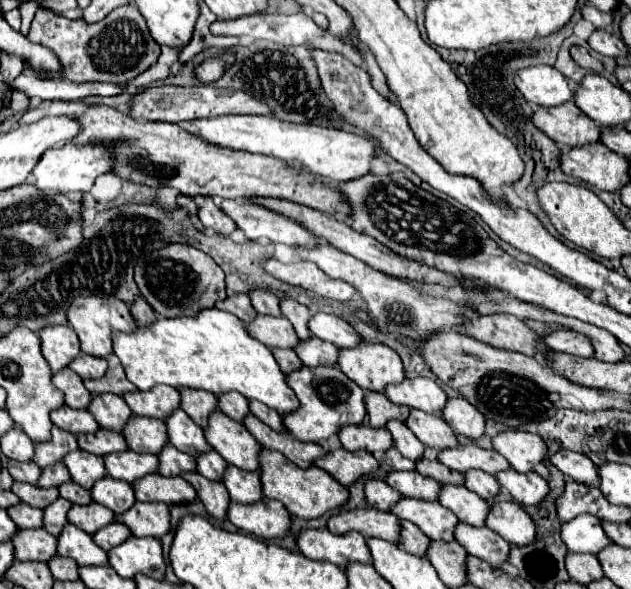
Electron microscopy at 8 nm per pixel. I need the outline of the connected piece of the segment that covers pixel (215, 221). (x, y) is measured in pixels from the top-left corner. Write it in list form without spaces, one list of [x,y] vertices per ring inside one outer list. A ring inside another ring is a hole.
[[[208,197],[206,199],[206,203],[198,209],[198,219],[202,221],[202,225],[206,227],[206,229],[212,229],[214,233],[218,233],[218,235],[230,235],[234,229],[236,229],[236,225],[232,223],[232,219],[228,219],[214,203],[212,203],[212,199]]]

